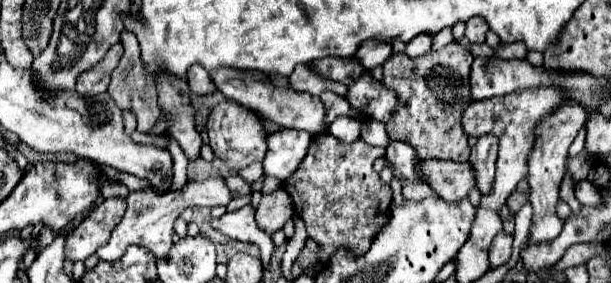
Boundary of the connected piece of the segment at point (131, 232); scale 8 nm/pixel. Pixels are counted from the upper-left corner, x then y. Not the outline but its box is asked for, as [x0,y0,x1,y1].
[97,176,231,262]

